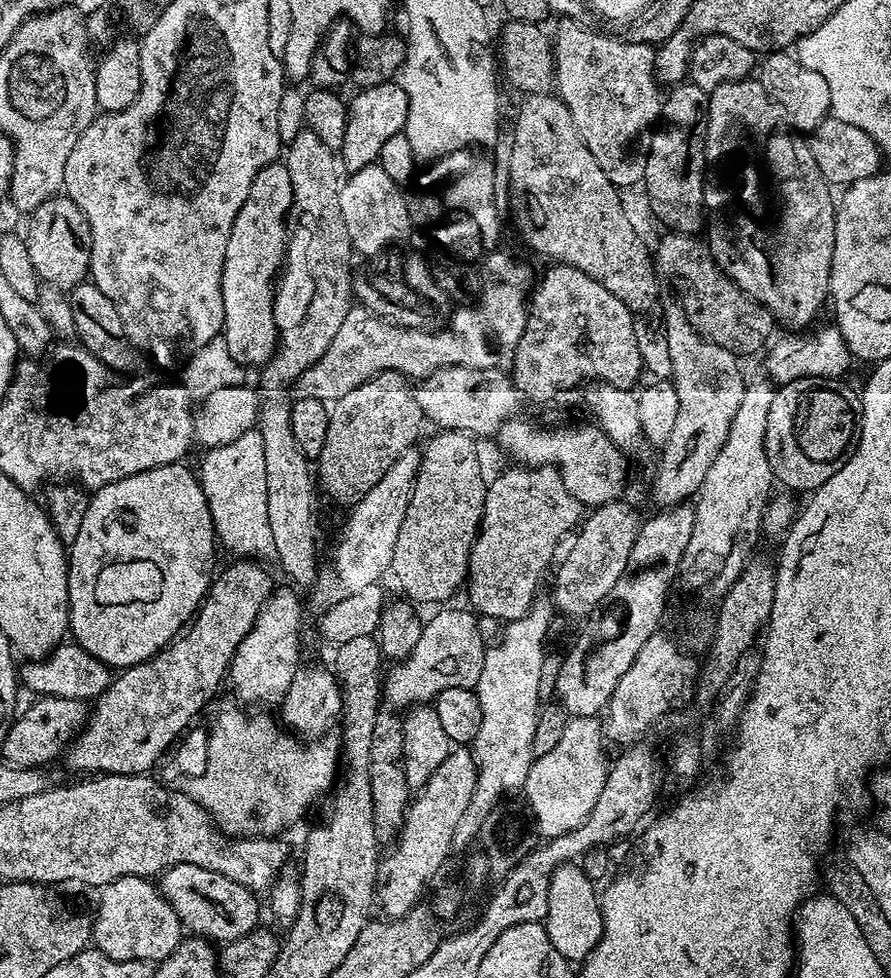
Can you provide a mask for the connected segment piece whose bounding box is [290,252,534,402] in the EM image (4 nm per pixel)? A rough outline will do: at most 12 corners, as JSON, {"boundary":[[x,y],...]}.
{"boundary":[[484,260],[480,301],[445,330],[349,308],[295,399],[335,402],[380,372],[500,368],[520,347],[534,272]]}

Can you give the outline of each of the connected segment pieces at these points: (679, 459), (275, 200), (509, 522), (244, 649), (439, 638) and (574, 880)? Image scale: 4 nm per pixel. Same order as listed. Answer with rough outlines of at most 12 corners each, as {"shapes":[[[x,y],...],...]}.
{"shapes":[[[679,302],[662,308],[678,394],[656,506],[700,491],[746,379]],[[287,163],[254,178],[222,262],[226,349],[267,364],[292,208]],[[552,465],[486,490],[466,593],[507,622],[535,604],[584,506]],[[273,591],[242,638],[230,684],[283,705],[300,660],[300,600]],[[441,607],[393,663],[393,709],[475,689],[486,651],[472,610]],[[579,863],[552,872],[542,923],[583,962],[604,936],[597,885]]]}

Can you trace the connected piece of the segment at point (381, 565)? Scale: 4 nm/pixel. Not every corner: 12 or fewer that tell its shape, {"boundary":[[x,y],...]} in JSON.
{"boundary":[[406,450],[351,505],[332,568],[329,606],[389,575],[420,452]]}

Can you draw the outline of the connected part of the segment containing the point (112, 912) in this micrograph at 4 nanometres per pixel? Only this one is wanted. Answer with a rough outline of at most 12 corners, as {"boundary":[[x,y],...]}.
{"boundary":[[151,879],[99,889],[91,943],[115,960],[159,962],[182,925]]}

